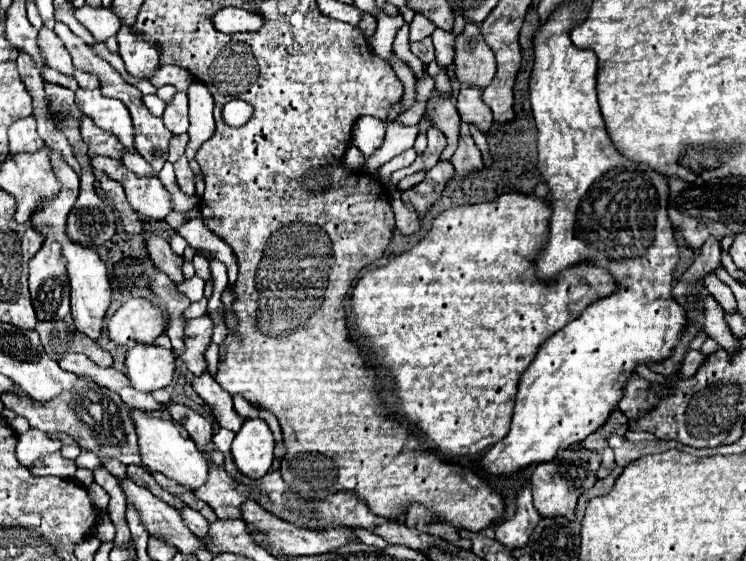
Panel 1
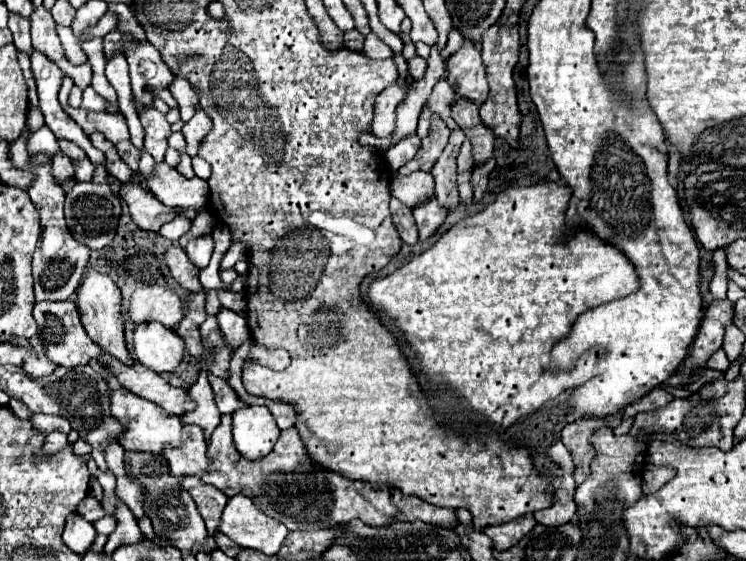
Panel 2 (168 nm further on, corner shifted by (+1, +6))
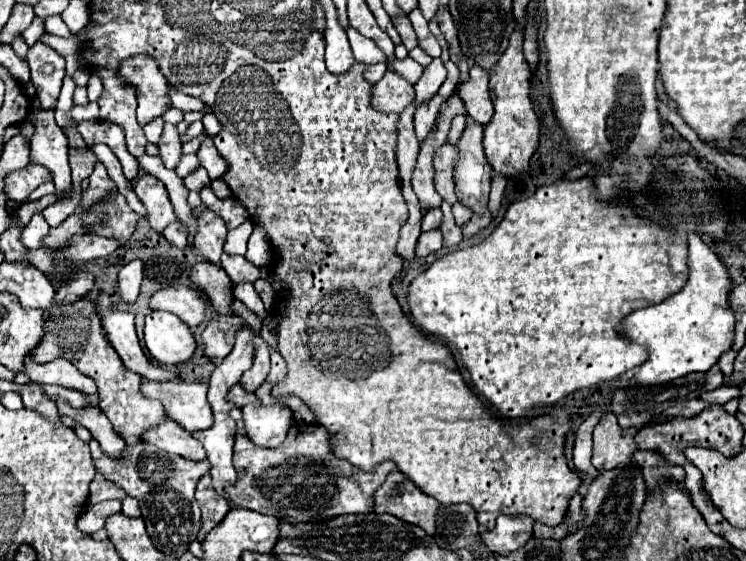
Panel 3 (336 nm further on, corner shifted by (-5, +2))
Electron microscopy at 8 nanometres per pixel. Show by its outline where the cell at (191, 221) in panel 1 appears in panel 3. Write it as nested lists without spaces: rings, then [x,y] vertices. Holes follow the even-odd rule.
[[[142,174],[134,184],[134,192],[146,206],[146,210],[148,210],[146,218],[156,232],[162,232],[168,224],[176,222],[176,214],[168,200],[166,186],[156,176]]]

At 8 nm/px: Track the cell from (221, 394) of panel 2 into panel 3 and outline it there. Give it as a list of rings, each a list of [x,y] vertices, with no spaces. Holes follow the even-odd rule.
[[[236,384],[232,390],[230,390],[230,394],[228,394],[228,400],[230,402],[236,402],[236,406],[238,408],[242,408],[242,406],[246,406],[246,404],[260,404],[260,400],[256,398],[256,394],[254,392],[246,392],[240,384]]]

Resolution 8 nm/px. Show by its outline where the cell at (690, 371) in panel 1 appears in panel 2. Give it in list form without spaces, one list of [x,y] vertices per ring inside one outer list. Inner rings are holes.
[[[720,348],[720,350],[716,350],[710,358],[708,358],[708,368],[712,368],[712,370],[720,370],[720,372],[724,372],[726,368],[728,368],[728,364],[730,364],[730,360],[728,360],[728,356],[726,356],[726,352]]]

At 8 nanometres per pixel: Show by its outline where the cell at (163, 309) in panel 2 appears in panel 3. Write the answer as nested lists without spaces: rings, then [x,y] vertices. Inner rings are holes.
[[[170,286],[170,288],[158,290],[150,298],[150,308],[168,310],[168,312],[176,314],[180,320],[184,320],[190,328],[196,328],[204,320],[206,298],[196,288]]]

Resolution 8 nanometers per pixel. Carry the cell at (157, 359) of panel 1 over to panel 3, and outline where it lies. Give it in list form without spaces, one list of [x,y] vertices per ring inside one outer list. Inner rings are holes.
[[[150,310],[146,314],[144,340],[152,358],[162,366],[182,364],[196,350],[196,340],[188,324],[164,310]]]

